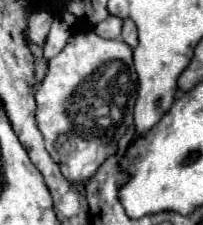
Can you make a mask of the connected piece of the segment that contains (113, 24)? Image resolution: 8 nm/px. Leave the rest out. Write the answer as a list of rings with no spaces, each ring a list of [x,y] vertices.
[[[106,17],[100,25],[94,25],[92,31],[100,35],[102,39],[118,39],[122,31],[122,19],[120,17]]]

